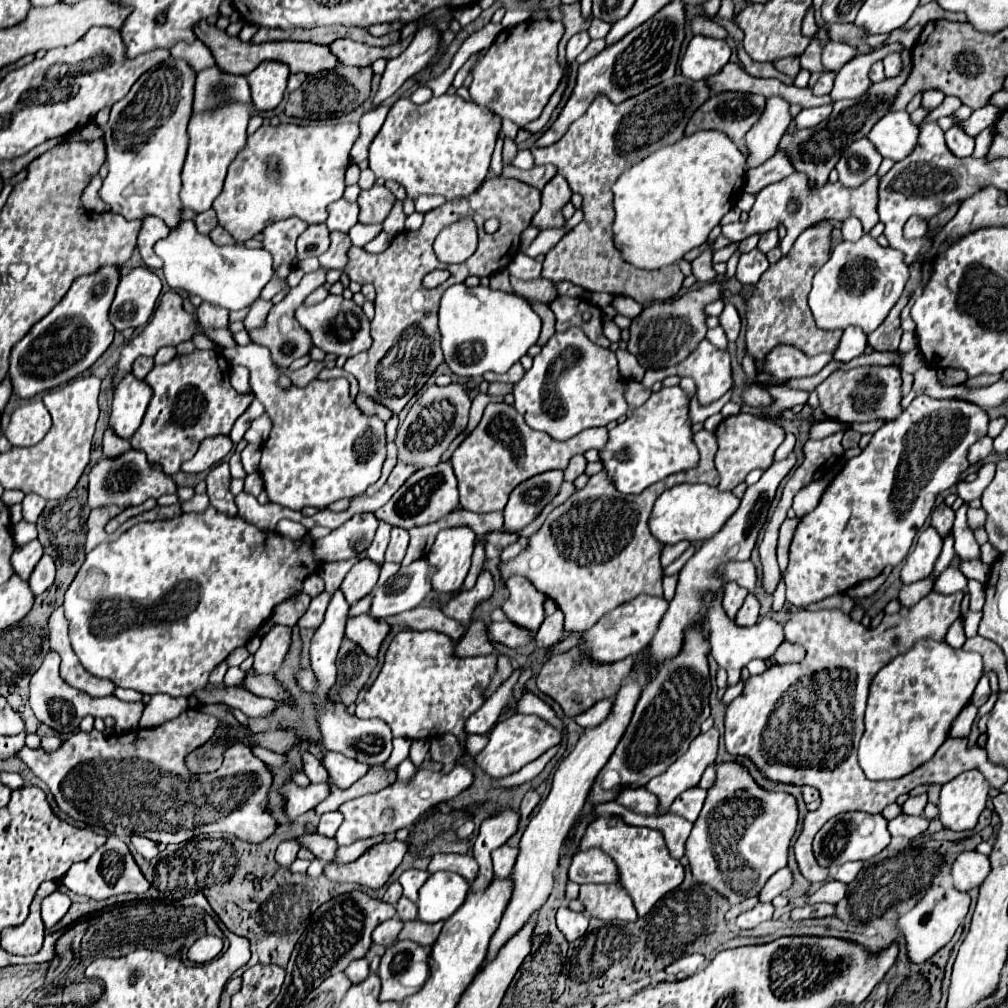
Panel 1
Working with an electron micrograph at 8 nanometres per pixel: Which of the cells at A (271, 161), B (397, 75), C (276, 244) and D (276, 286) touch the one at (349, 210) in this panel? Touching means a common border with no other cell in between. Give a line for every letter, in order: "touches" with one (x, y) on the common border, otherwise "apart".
A: touches (328, 206)
B: apart
C: apart
D: apart

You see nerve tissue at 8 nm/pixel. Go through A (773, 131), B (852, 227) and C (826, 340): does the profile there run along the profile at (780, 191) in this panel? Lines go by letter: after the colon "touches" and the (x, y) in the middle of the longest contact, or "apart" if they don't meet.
A: apart
B: touches (858, 219)
C: touches (805, 230)

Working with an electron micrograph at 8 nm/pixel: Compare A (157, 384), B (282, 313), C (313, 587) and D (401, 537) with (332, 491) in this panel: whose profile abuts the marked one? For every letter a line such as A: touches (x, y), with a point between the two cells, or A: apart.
A: touches (225, 358)
B: touches (269, 352)
C: apart
D: apart

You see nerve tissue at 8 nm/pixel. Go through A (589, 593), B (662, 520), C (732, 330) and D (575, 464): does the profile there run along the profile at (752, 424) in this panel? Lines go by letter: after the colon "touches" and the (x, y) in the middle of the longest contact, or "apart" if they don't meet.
A: touches (714, 458)
B: touches (722, 490)
C: apart
D: apart

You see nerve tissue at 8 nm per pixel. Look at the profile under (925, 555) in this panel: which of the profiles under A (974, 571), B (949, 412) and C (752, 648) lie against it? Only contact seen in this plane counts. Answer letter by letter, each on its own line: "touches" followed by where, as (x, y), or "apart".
A: apart
B: touches (905, 556)
C: apart

